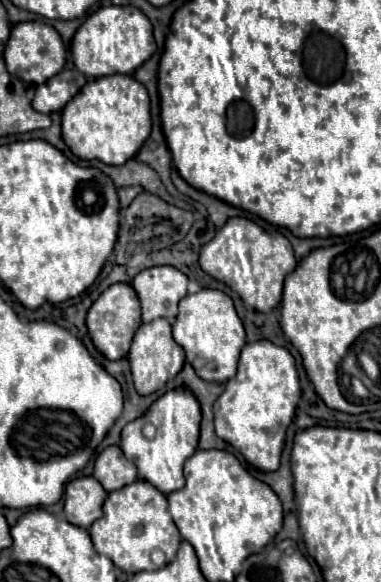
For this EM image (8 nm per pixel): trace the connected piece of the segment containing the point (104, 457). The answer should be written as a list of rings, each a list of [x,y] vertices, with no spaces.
[[[109,446],[97,456],[93,476],[107,492],[113,492],[135,482],[137,468],[123,456],[119,446]]]

